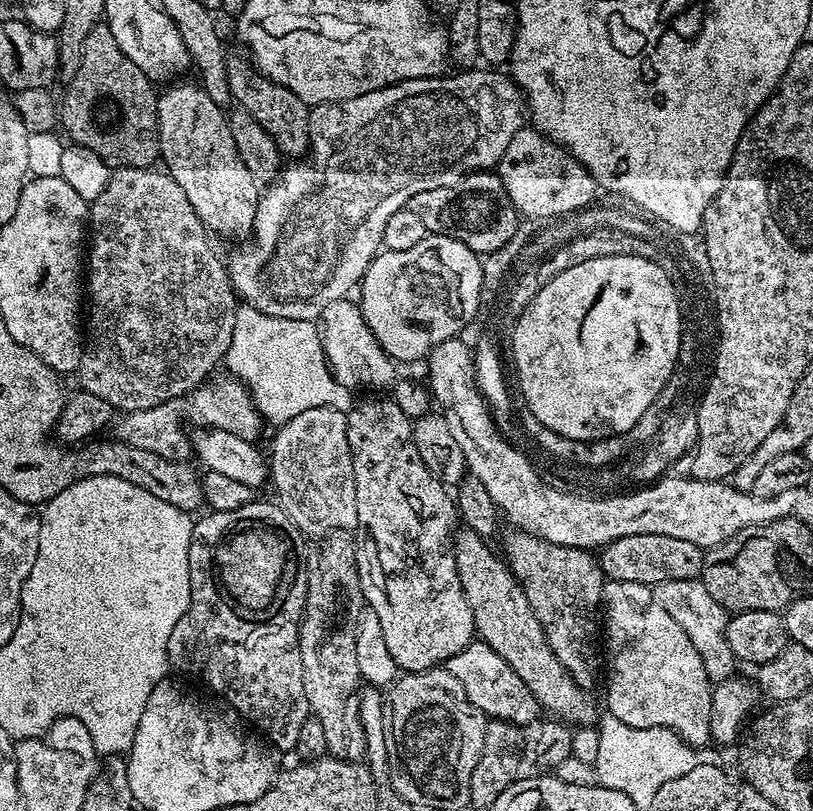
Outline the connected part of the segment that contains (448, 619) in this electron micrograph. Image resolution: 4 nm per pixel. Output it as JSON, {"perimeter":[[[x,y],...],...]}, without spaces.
{"perimeter":[[[376,394],[373,400],[357,399],[352,407],[347,409],[348,441],[354,462],[354,478],[356,479],[356,497],[358,498],[358,522],[354,529],[356,538],[356,561],[360,585],[364,591],[364,602],[378,614],[378,622],[382,622],[382,635],[386,638],[386,646],[390,650],[390,658],[394,658],[397,669],[401,673],[424,672],[428,668],[443,665],[454,654],[458,654],[467,644],[473,643],[476,627],[474,618],[470,614],[470,606],[466,606],[466,594],[462,594],[462,582],[458,582],[458,566],[452,553],[454,533],[458,528],[458,513],[455,499],[450,495],[449,489],[441,484],[430,470],[426,470],[426,462],[415,445],[412,437],[413,421],[387,395]]]}

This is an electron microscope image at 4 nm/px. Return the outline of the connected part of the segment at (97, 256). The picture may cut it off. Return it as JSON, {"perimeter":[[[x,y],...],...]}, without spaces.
{"perimeter":[[[118,168],[109,175],[105,189],[90,204],[90,243],[86,248],[86,300],[92,303],[92,313],[86,316],[86,339],[80,354],[79,387],[90,394],[98,394],[110,406],[121,413],[150,410],[154,406],[162,406],[175,400],[178,396],[187,396],[193,388],[199,388],[209,379],[208,376],[216,368],[216,363],[223,361],[228,354],[230,338],[234,334],[238,297],[232,289],[225,261],[220,260],[218,253],[212,249],[210,233],[203,222],[194,214],[194,206],[190,206],[190,198],[186,198],[186,190],[174,182],[167,171],[151,168]]]}

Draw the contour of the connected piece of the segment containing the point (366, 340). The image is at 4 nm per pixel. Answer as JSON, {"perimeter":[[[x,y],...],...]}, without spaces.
{"perimeter":[[[350,298],[335,300],[326,306],[318,317],[316,325],[323,354],[327,358],[332,377],[339,385],[349,390],[357,390],[356,388],[360,386],[372,386],[376,388],[374,390],[384,390],[395,381],[395,363],[382,350],[381,344],[374,338],[373,332],[362,318],[359,303]]]}

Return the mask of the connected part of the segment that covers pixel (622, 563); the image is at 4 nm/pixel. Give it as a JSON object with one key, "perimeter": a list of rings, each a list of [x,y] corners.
{"perimeter":[[[630,534],[605,544],[599,549],[598,559],[607,579],[651,586],[667,580],[697,579],[704,553],[705,549],[694,546],[694,542],[682,542],[682,538],[670,538],[666,534]]]}

